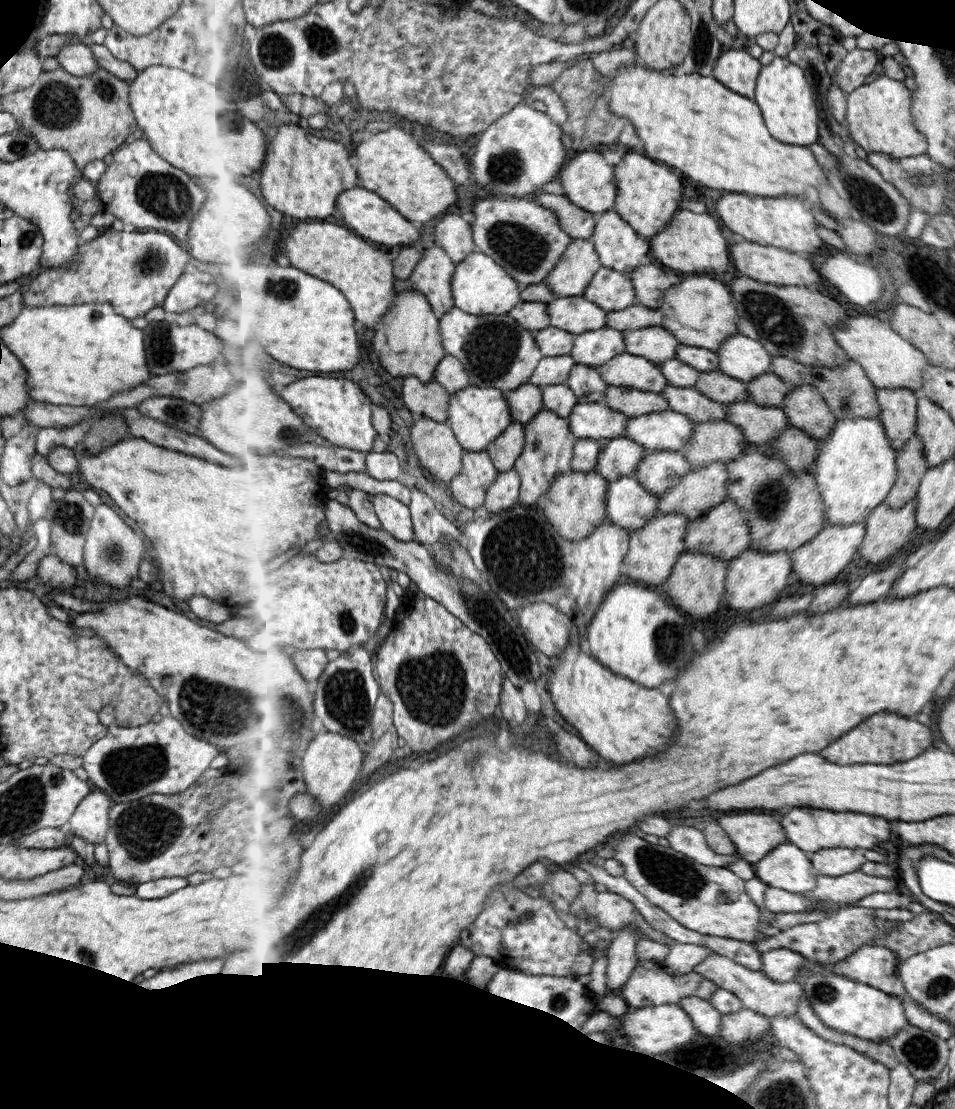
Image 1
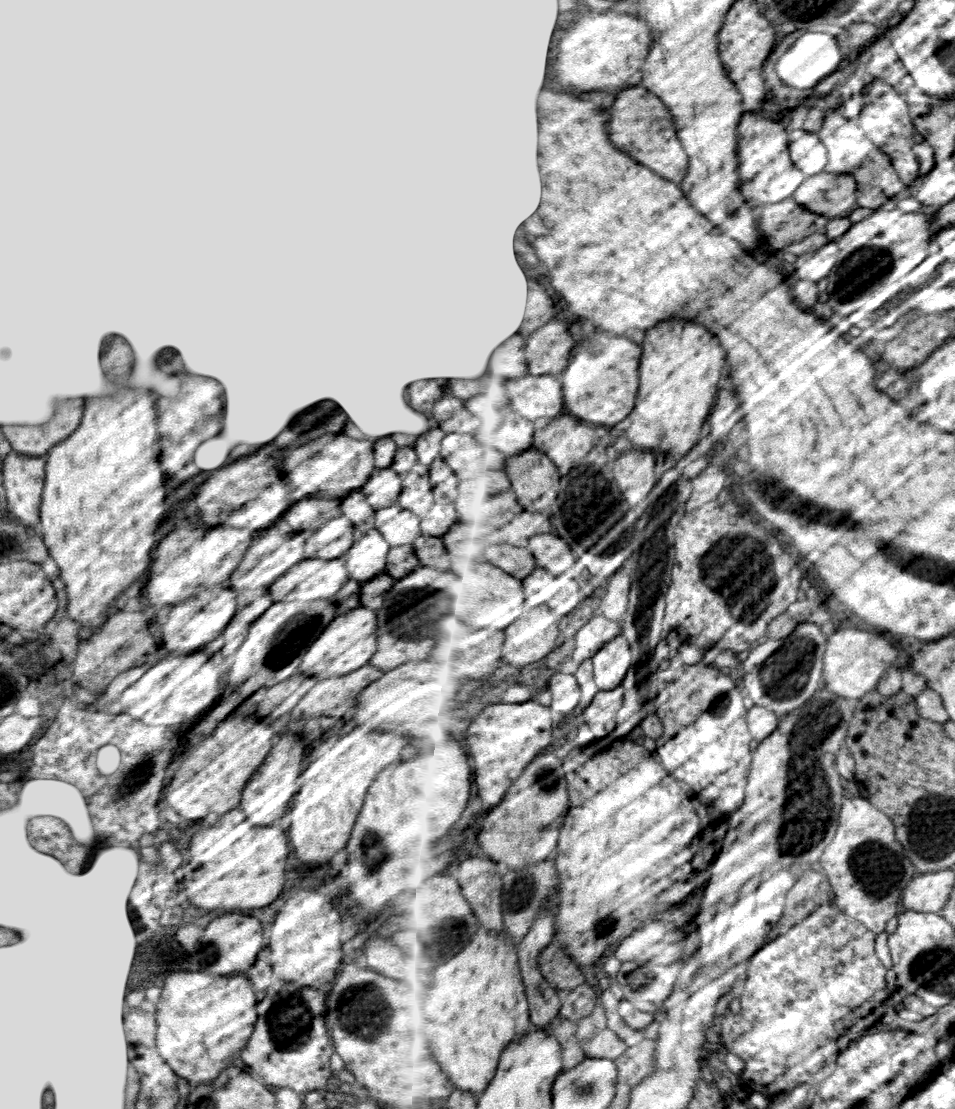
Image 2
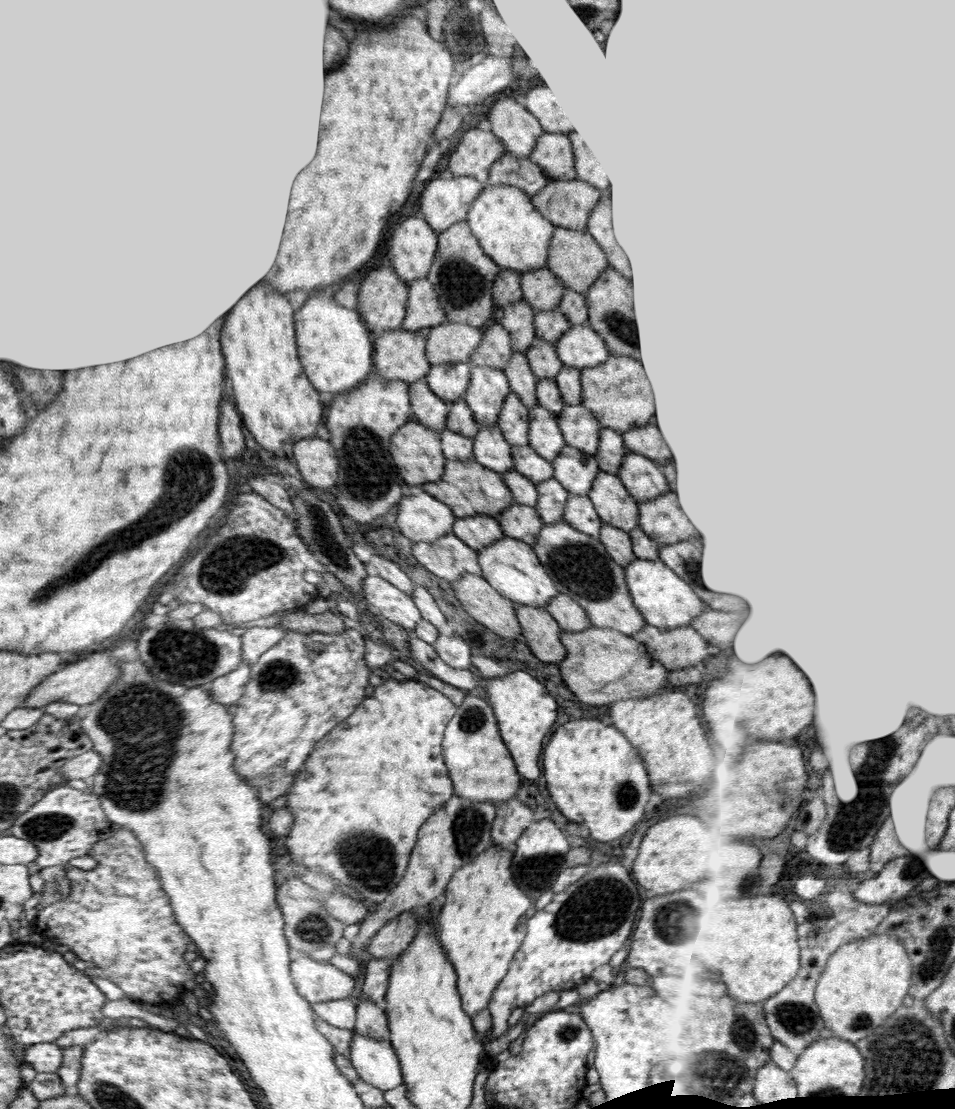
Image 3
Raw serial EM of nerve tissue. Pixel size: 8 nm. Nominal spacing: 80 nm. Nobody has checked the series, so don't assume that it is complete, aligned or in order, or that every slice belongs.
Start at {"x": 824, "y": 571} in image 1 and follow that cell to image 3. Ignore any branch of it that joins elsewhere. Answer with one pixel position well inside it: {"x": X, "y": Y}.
{"x": 443, "y": 201}

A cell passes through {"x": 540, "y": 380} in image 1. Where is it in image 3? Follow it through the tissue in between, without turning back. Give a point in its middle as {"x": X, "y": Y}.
{"x": 551, "y": 496}

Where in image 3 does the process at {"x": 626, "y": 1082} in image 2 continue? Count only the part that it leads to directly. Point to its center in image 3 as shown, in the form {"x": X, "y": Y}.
{"x": 340, "y": 1038}

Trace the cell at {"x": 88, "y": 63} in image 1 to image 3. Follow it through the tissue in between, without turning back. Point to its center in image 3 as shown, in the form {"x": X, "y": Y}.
{"x": 773, "y": 1089}

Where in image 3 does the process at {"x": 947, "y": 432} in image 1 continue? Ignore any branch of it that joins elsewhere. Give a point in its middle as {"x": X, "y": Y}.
{"x": 552, "y": 154}

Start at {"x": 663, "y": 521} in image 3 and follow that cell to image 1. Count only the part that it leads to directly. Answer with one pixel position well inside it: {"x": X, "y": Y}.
{"x": 570, "y": 276}

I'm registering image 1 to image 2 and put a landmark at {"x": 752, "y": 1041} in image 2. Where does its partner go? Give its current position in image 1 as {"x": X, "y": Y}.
{"x": 6, "y": 620}

